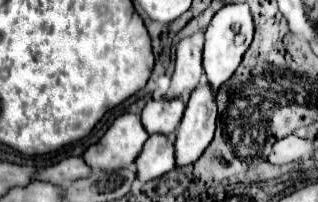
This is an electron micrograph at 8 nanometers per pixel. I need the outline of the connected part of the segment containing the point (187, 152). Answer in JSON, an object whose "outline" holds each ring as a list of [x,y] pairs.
{"outline":[[[201,82],[189,102],[187,110],[183,114],[177,138],[175,138],[175,166],[189,166],[193,164],[205,148],[213,140],[217,122],[217,104],[215,104],[215,92],[207,88],[207,82]]]}

